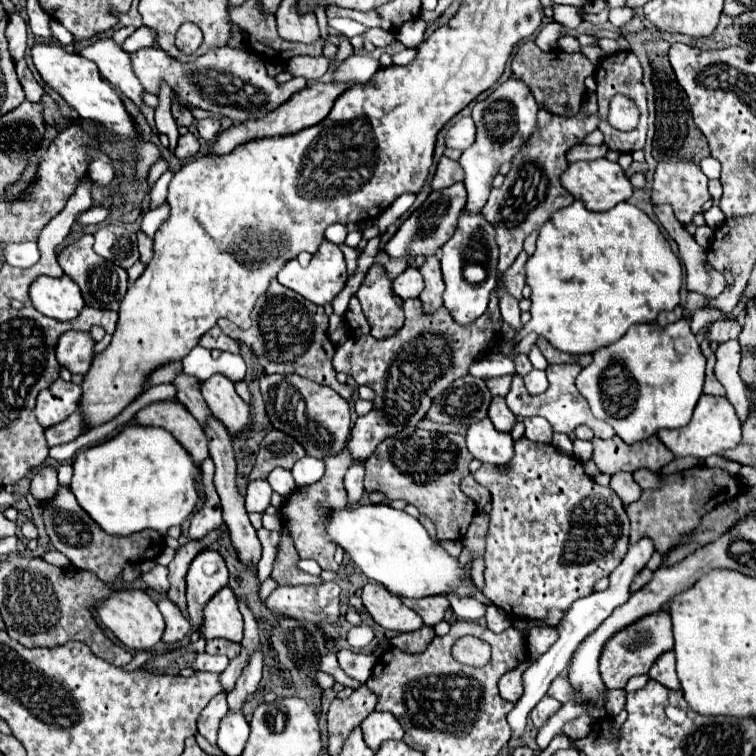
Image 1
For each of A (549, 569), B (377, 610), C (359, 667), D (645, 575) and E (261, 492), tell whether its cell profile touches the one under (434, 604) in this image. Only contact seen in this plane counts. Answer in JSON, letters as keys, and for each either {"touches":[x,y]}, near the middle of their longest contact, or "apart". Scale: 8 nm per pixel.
{"A":"apart","B":{"touches":[411,609]},"C":"apart","D":"apart","E":"apart"}

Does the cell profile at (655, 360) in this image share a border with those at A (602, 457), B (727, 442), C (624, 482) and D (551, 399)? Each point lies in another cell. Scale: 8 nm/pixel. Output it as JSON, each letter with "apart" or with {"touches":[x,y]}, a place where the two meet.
{"A":{"touches":[635,442]},"B":{"touches":[686,423]},"C":"apart","D":{"touches":[589,404]}}

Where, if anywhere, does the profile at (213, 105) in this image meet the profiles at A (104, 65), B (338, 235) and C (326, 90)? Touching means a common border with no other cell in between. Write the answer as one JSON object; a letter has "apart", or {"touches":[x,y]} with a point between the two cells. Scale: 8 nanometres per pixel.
{"A":{"touches":[135,74]},"B":"apart","C":{"touches":[275,108]}}

